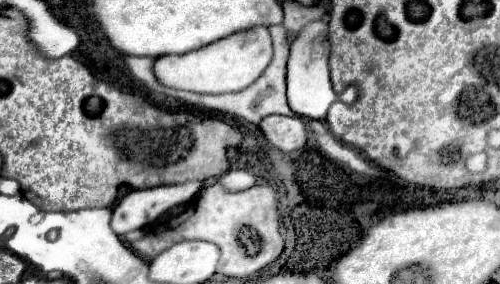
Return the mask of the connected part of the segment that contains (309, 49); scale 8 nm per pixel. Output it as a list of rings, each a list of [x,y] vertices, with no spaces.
[[[315,20],[307,24],[291,44],[291,54],[287,62],[287,100],[289,108],[297,116],[305,116],[311,120],[325,120],[329,106],[335,102],[335,92],[331,88],[327,62],[329,62],[327,22]]]

